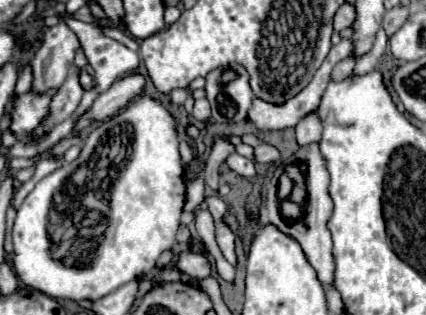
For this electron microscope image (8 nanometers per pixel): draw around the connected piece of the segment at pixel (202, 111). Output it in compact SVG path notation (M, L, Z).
M196 99L194 103L194 119L200 123L208 123L210 121L210 105L206 99Z

